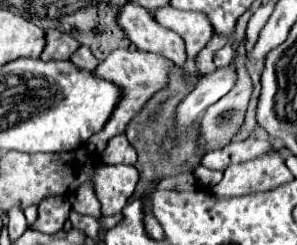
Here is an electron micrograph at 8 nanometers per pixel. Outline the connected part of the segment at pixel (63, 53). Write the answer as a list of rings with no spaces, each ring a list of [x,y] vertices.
[[[47,30],[45,32],[45,48],[41,52],[41,60],[69,60],[69,56],[77,50],[77,42],[59,30]]]

